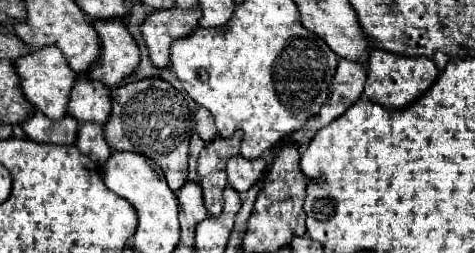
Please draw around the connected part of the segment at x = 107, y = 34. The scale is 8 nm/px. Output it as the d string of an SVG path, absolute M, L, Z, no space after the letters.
M106 19L92 23L100 35L100 57L90 67L90 79L98 79L108 87L118 85L124 77L136 71L140 51L122 19Z

